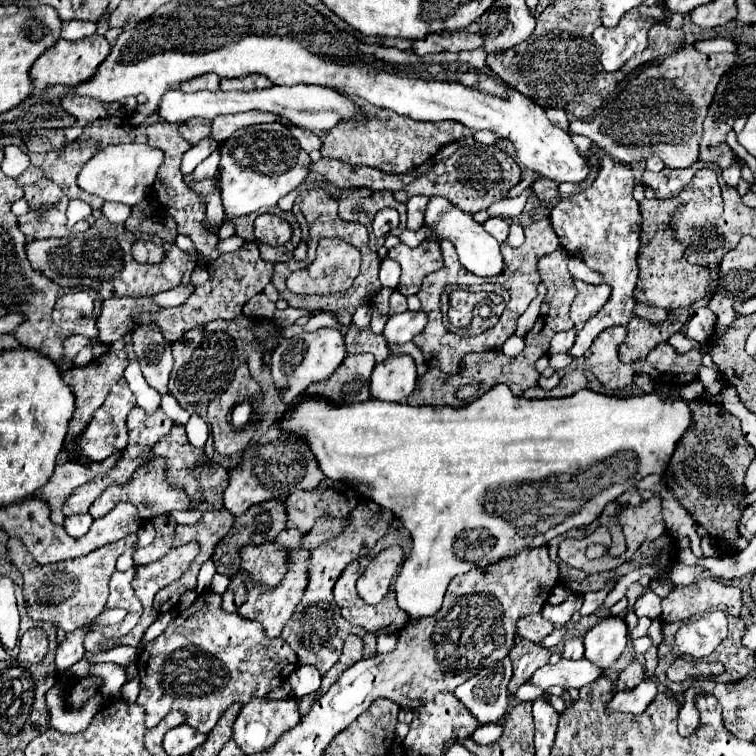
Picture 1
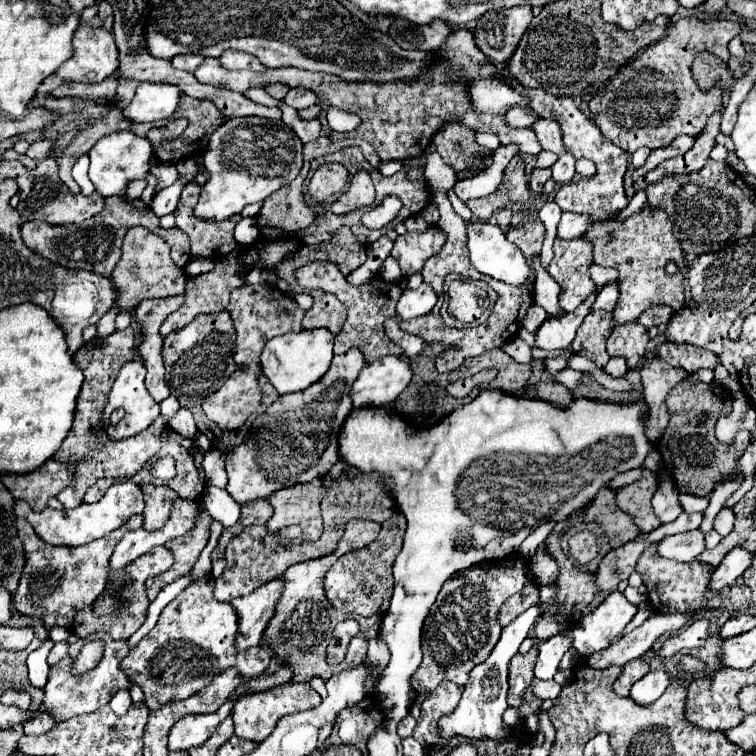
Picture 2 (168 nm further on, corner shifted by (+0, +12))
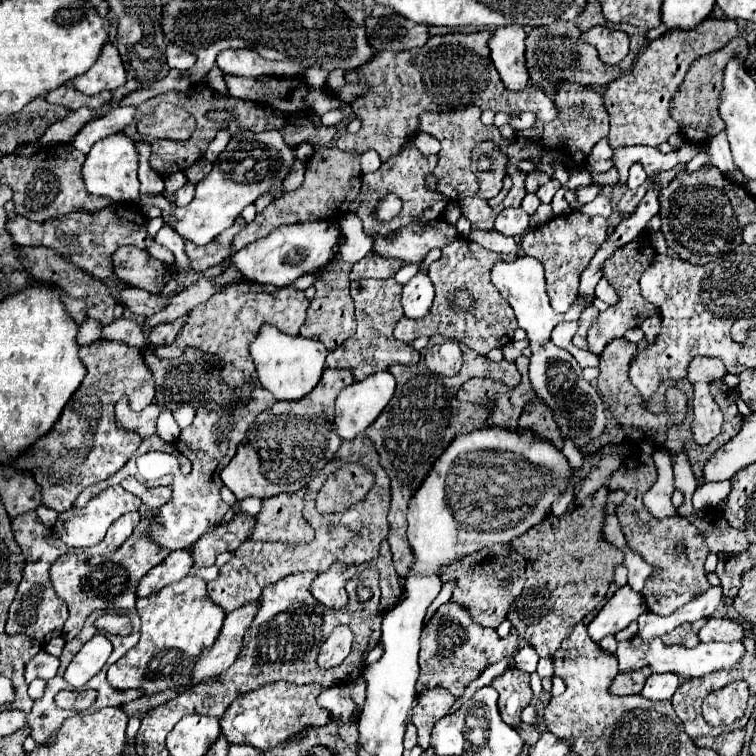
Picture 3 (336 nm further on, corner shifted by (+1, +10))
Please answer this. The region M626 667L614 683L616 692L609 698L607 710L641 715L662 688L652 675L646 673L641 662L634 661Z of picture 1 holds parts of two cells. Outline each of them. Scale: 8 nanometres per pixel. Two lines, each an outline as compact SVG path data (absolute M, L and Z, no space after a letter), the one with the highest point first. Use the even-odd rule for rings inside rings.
M634 661L626 667L627 668L619 674L619 679L614 683L616 691L632 690L632 688L636 688L646 680L648 674L644 670L644 666L641 662Z
M647 675L644 683L628 691L616 691L607 704L609 712L625 712L630 715L641 715L648 709L662 688L652 675Z

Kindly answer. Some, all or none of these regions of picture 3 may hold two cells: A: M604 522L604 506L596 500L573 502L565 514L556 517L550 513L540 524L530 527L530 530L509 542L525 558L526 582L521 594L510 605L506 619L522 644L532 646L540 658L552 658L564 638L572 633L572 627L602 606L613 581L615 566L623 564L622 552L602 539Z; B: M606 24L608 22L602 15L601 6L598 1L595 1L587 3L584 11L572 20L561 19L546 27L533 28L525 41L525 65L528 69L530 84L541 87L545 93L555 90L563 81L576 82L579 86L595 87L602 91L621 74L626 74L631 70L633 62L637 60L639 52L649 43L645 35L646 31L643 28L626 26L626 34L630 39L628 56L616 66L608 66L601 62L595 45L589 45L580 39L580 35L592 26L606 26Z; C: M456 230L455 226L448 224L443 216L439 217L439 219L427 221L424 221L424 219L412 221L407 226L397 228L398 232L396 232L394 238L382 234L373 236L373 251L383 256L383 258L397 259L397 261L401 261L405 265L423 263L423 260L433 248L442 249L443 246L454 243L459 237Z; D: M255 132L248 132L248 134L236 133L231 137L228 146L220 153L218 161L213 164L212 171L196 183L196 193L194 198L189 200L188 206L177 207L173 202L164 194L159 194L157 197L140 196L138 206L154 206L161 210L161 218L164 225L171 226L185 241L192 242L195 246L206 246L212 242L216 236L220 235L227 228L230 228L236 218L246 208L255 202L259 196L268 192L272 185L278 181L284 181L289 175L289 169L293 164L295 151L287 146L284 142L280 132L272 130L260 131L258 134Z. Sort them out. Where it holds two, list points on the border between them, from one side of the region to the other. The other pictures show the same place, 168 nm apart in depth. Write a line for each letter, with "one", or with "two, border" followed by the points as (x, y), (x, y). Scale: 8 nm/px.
A: one
B: one
C: one
D: one

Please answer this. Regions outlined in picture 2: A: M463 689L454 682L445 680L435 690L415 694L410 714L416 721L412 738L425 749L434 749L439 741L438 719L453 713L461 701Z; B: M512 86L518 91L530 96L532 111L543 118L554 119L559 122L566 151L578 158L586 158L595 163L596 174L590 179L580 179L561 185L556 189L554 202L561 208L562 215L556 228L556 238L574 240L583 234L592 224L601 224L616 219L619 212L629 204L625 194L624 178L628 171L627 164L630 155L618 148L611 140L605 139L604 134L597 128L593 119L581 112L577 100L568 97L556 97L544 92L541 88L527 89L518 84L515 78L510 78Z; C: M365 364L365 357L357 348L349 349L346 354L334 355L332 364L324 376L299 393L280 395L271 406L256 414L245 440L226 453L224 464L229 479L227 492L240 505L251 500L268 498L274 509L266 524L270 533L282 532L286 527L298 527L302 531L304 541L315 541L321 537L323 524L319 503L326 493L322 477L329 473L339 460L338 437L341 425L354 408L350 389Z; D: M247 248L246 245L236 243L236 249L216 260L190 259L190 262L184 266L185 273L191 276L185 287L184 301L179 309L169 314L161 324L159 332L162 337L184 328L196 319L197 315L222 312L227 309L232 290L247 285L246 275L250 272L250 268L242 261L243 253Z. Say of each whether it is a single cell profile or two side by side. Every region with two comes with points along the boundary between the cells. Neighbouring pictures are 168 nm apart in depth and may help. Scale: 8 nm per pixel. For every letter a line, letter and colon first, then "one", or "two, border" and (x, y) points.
A: one
B: two, border (562, 211), (567, 210), (583, 214), (592, 223)
C: two, border (321, 479), (315, 477), (309, 481), (294, 483), (277, 489), (267, 497)
D: two, border (214, 260), (213, 266), (209, 271), (191, 277)

